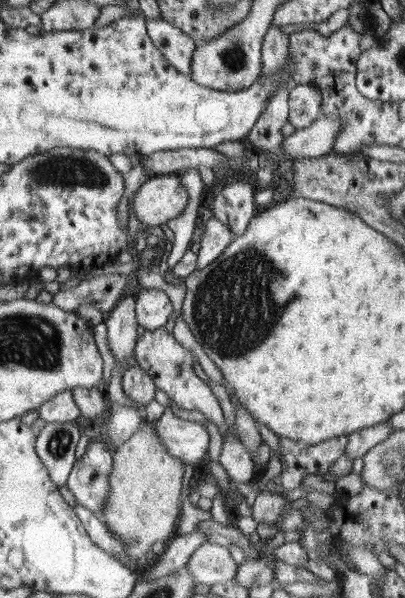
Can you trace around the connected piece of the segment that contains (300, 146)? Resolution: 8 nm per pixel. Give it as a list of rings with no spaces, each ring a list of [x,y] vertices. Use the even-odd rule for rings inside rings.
[[[324,113],[312,125],[301,128],[282,141],[286,157],[319,157],[333,153],[334,139],[341,127],[338,117]]]

